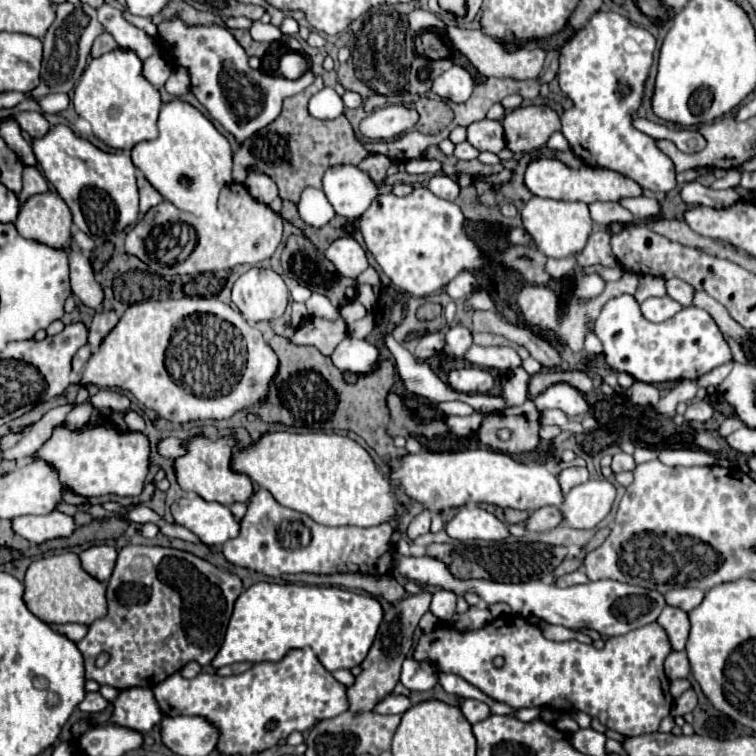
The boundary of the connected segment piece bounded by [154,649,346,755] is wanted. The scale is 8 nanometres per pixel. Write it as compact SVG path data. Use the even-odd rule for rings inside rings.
M310 649L290 651L282 663L256 663L250 671L230 677L202 671L194 679L184 679L174 673L154 687L154 695L166 717L200 715L216 723L222 731L218 749L226 755L264 751L292 731L306 731L316 721L330 719L346 709L346 687L320 665Z

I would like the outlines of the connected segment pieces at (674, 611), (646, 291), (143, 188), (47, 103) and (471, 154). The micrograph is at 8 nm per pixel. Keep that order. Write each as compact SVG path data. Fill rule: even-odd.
M666 607L662 611L662 615L658 617L658 623L666 629L666 633L670 635L670 643L674 647L674 651L684 651L686 641L688 641L688 633L690 633L690 619L688 613L678 609L678 607Z
M640 275L640 283L638 283L638 289L634 293L634 299L638 303L642 303L648 297L662 297L662 295L666 295L666 287L664 287L664 279L662 277Z
M140 169L136 171L136 177L138 177L138 189L140 189L140 211L146 213L150 207L154 207L162 201L162 195L148 183L148 179L144 177L144 173Z
M50 93L50 95L44 95L44 97L36 97L34 99L44 113L60 113L67 109L70 104L70 98L65 93Z
M460 143L460 145L456 145L456 149L454 149L454 157L456 159L464 159L464 161L470 161L470 159L476 159L478 157L478 151L470 145L470 143Z

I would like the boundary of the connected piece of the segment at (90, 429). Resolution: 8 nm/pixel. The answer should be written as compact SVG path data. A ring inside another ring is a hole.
M104 423L100 427L86 425L80 431L56 427L52 439L38 451L36 457L50 461L58 469L62 485L84 497L100 497L108 493L122 497L140 495L150 467L148 439L136 431L120 433L112 423Z

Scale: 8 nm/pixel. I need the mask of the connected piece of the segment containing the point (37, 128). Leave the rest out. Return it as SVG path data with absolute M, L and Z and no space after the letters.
M18 111L14 115L10 115L22 131L26 131L30 137L42 137L48 129L50 129L50 123L44 119L42 113L36 113L36 111Z

